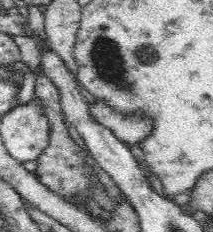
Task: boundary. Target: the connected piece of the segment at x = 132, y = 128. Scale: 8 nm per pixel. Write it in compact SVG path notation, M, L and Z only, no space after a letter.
M99 101L89 106L93 120L109 128L123 143L128 142L139 147L152 130L152 121L144 115L138 113L123 115L108 109L107 105L102 105Z

